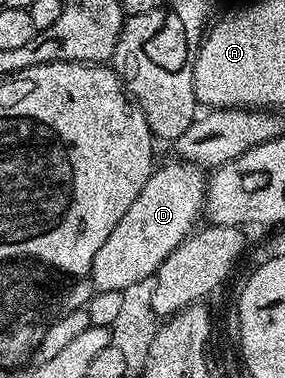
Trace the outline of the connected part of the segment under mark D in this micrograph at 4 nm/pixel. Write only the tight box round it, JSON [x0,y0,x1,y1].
[87,163,207,292]

